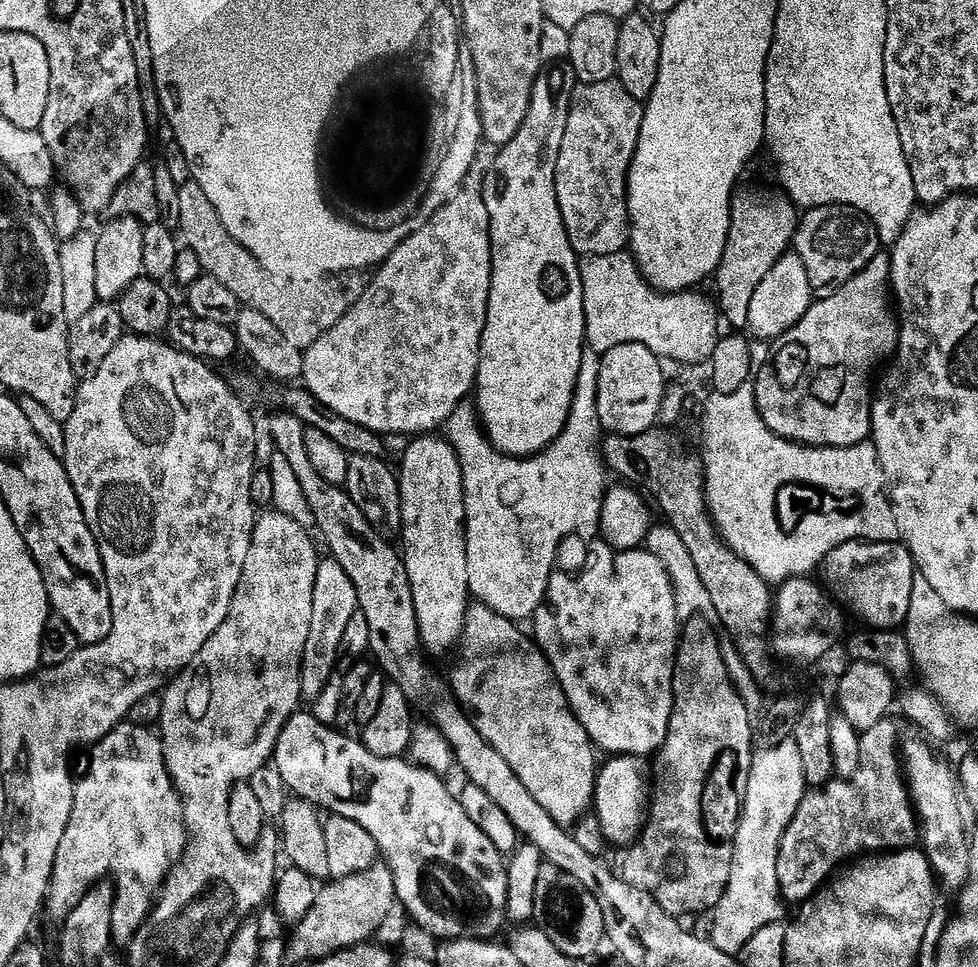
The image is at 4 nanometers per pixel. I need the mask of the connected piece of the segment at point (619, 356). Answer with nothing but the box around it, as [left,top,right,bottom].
[596,344,666,436]

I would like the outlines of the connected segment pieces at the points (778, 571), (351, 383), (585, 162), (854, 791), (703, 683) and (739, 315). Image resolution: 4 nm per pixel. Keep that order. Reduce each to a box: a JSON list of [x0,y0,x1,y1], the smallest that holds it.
[[699,383,900,586],[303,190,492,437],[556,79,644,257],[778,718,922,906],[622,618,754,918],[714,188,798,330]]

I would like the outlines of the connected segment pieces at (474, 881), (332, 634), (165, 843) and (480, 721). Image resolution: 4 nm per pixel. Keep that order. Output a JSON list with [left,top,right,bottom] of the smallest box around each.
[[274,710,510,942],[300,558,357,701],[46,722,188,946],[450,603,598,826]]

